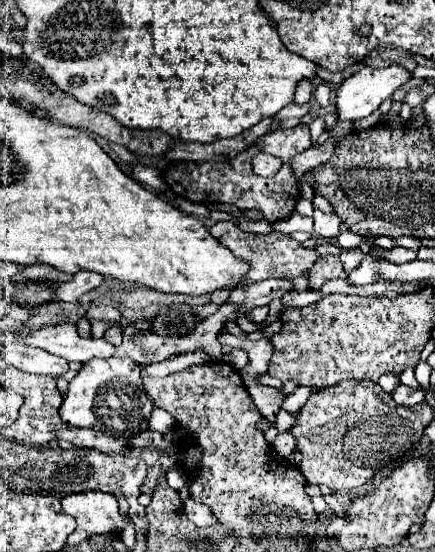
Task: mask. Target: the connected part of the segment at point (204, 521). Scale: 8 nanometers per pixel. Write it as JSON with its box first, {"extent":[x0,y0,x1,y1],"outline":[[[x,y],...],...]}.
{"extent":[184,499,216,527],"outline":[[[188,499],[184,503],[184,509],[186,509],[186,517],[196,525],[196,527],[210,527],[210,525],[216,525],[216,517],[214,513],[204,505],[204,503],[196,503],[194,499]]]}

